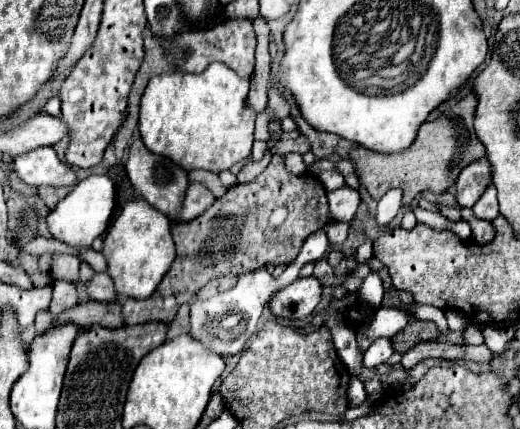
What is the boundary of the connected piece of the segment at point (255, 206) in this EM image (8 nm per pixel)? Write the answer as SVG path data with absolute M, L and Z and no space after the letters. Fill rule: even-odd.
M275 154L269 166L247 184L235 184L225 196L191 222L173 224L171 234L177 248L177 258L171 270L165 274L155 294L147 300L129 298L123 302L125 326L143 322L171 322L179 306L191 302L195 294L213 278L233 272L243 274L267 264L289 264L297 258L305 238L315 230L329 224L329 206L325 188L311 174L289 174L283 166L283 156ZM277 206L287 208L287 218L279 226L271 226L269 218ZM229 232L237 232L233 244L229 244ZM165 294L173 300L165 300Z

